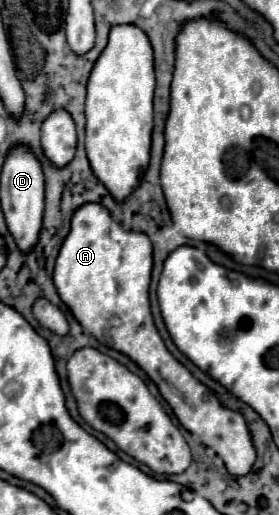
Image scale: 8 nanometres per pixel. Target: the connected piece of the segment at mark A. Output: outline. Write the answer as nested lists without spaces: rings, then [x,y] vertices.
[[[83,203],[71,217],[71,231],[65,237],[61,251],[55,261],[55,273],[53,281],[55,287],[61,295],[61,299],[67,303],[75,319],[103,345],[109,345],[125,355],[129,355],[159,387],[163,399],[171,405],[175,417],[179,423],[189,429],[189,433],[199,435],[201,441],[211,447],[223,461],[225,467],[231,475],[247,475],[249,469],[255,463],[255,447],[251,441],[251,433],[247,429],[245,417],[235,411],[227,409],[221,405],[221,401],[215,397],[213,391],[207,389],[199,379],[195,379],[185,365],[181,365],[165,347],[153,317],[149,309],[149,281],[151,281],[151,267],[153,267],[153,257],[151,257],[151,241],[145,233],[123,233],[121,227],[111,219],[109,211],[101,203]]]

